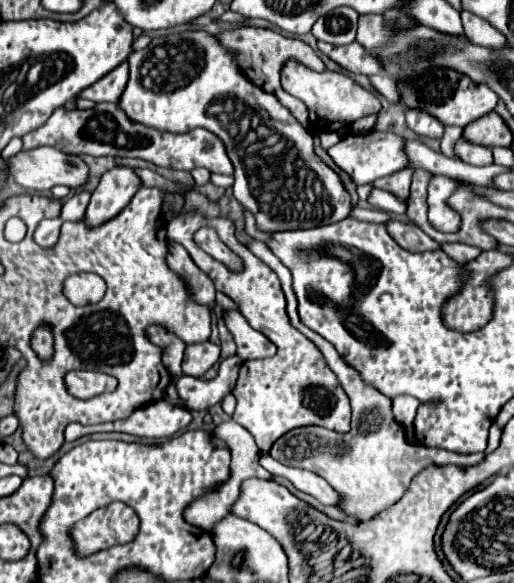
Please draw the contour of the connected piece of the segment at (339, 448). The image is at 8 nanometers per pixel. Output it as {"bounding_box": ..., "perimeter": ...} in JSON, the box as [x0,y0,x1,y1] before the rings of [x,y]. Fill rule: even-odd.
{"bounding_box":[246,241,485,523],"perimeter":[[[250,241],[246,245],[260,261],[264,261],[268,267],[274,269],[274,273],[278,275],[282,290],[286,297],[286,311],[292,325],[296,325],[296,329],[306,335],[324,355],[328,367],[336,373],[340,385],[346,389],[350,403],[352,403],[352,429],[344,435],[328,431],[326,427],[298,427],[292,429],[288,435],[282,435],[270,455],[288,465],[288,467],[300,467],[300,469],[308,469],[308,471],[316,471],[318,475],[322,475],[330,487],[340,495],[340,501],[336,503],[336,507],[344,513],[348,513],[350,517],[354,517],[358,523],[370,521],[374,517],[378,517],[378,513],[386,511],[388,507],[392,507],[408,489],[412,477],[428,467],[428,465],[447,465],[454,464],[460,467],[467,467],[478,464],[485,457],[484,452],[477,452],[469,455],[458,454],[444,449],[431,448],[421,443],[411,445],[407,443],[405,438],[405,428],[398,425],[392,417],[392,401],[386,395],[380,395],[380,391],[376,391],[374,387],[368,387],[362,383],[360,373],[356,373],[352,367],[346,365],[346,361],[336,353],[336,349],[324,341],[318,333],[314,333],[312,329],[308,329],[306,325],[302,325],[298,315],[298,301],[292,289],[292,275],[288,269],[282,267],[282,263],[276,259],[276,255],[272,255],[272,251],[266,247],[266,243],[262,241]]]}

